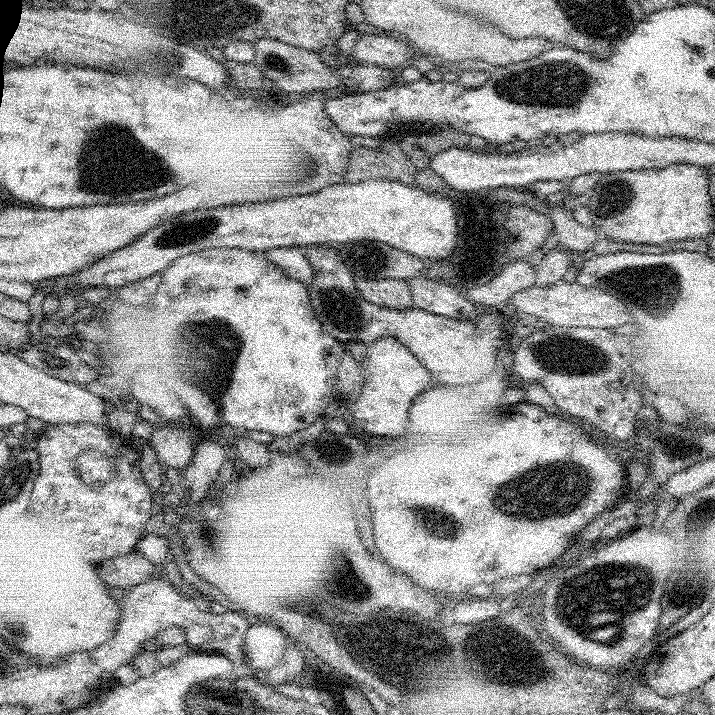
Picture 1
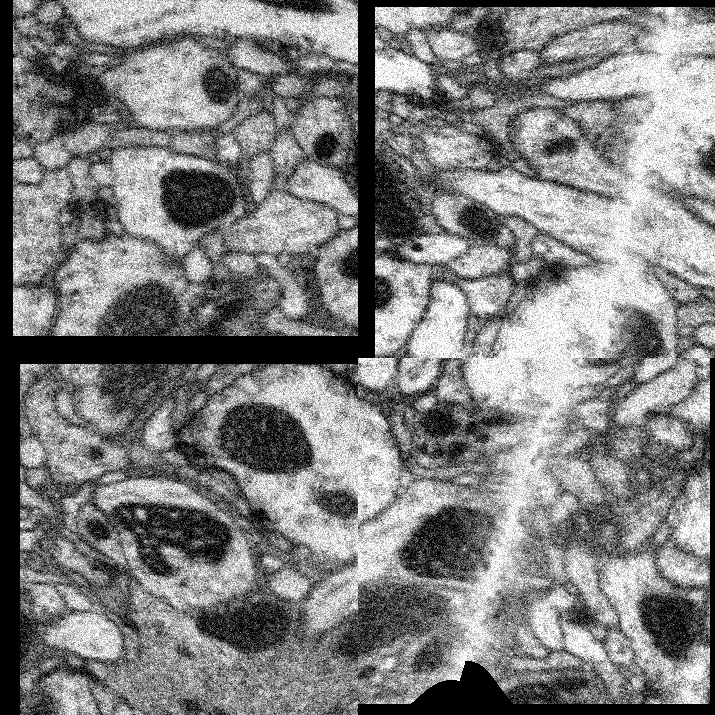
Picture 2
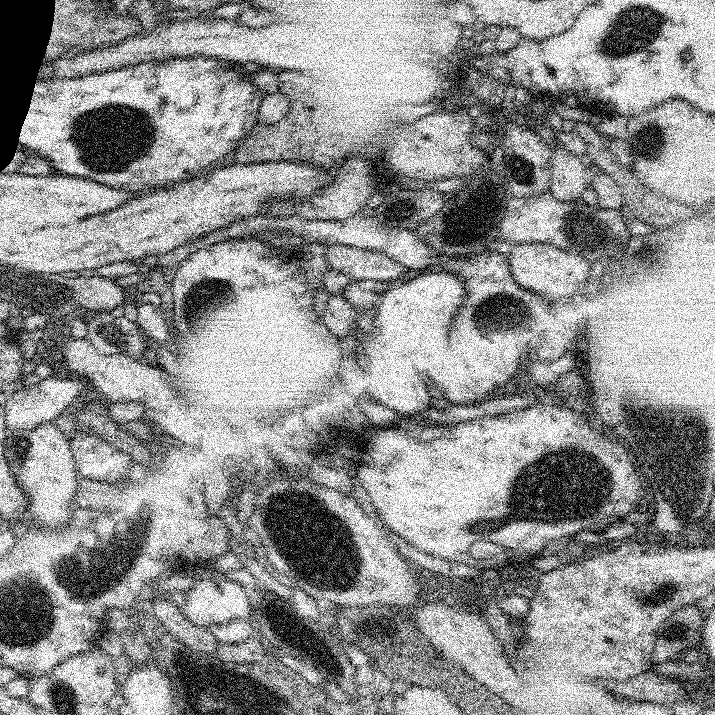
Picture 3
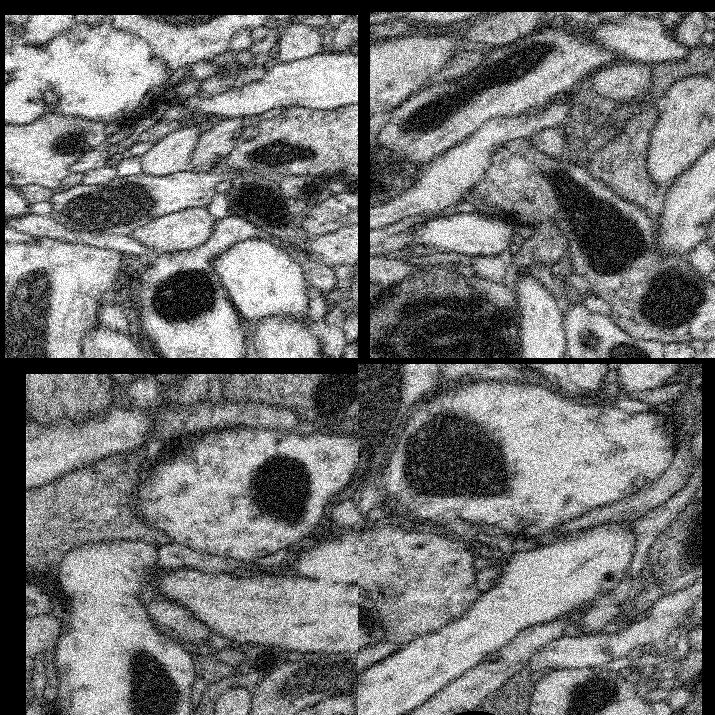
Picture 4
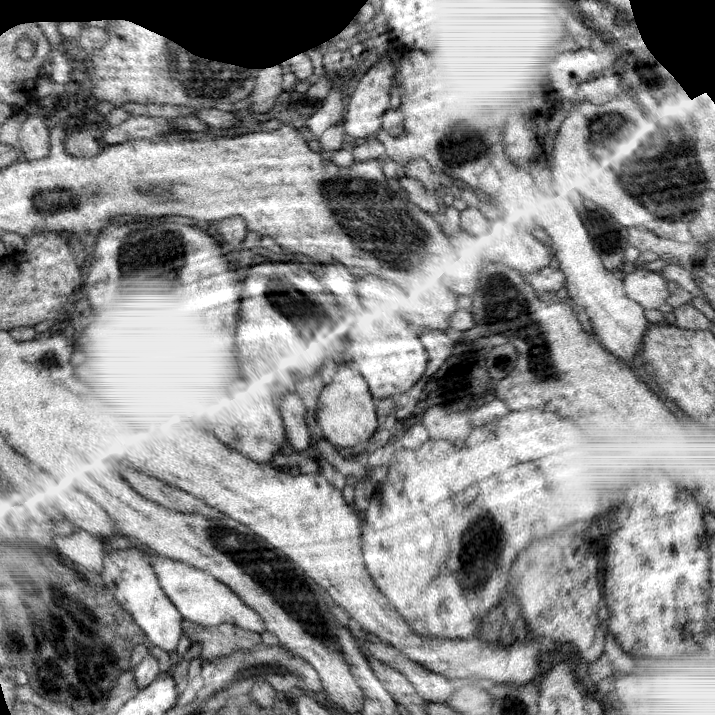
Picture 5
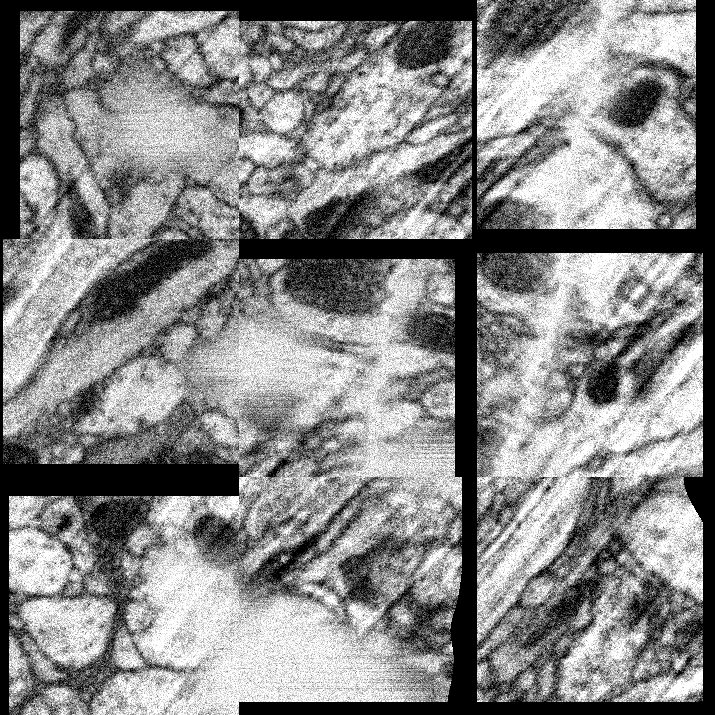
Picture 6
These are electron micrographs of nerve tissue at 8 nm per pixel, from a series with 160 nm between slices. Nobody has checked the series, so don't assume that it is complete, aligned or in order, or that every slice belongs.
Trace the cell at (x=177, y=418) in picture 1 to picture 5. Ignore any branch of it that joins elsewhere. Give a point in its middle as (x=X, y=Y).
(x=469, y=701)

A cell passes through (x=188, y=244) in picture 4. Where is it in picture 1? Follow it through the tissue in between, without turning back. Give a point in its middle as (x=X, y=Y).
(x=567, y=305)

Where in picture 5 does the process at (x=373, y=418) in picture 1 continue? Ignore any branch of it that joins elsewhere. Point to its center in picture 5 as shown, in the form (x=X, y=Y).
(x=388, y=358)

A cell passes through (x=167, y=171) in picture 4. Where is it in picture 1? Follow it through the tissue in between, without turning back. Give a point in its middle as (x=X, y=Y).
(x=554, y=264)

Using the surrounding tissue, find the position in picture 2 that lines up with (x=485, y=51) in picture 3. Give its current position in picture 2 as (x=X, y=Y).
(x=398, y=56)

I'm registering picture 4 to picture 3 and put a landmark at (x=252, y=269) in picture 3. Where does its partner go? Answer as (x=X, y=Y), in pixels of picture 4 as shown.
(x=112, y=651)

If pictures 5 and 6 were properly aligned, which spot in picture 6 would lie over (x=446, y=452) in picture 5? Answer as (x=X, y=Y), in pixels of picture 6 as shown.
(x=151, y=553)

